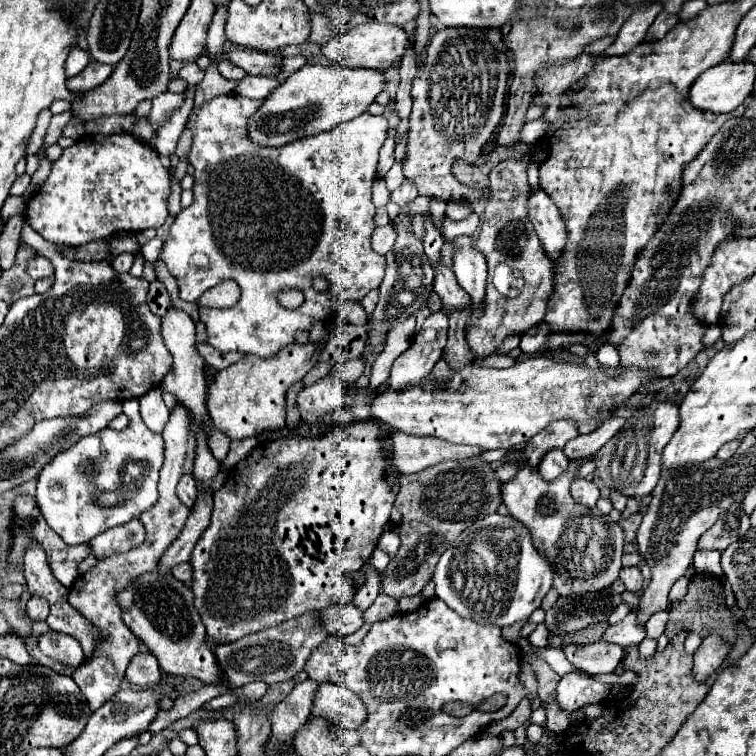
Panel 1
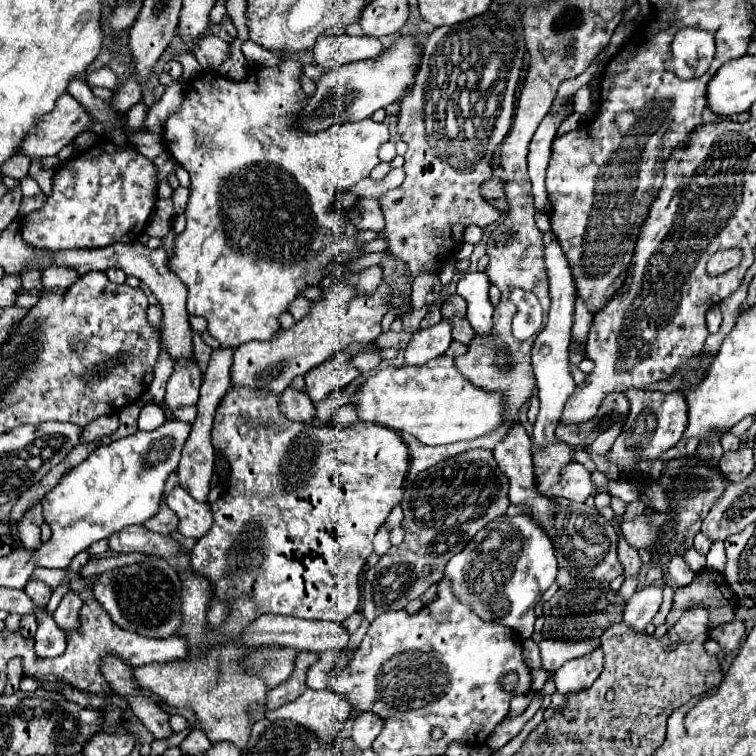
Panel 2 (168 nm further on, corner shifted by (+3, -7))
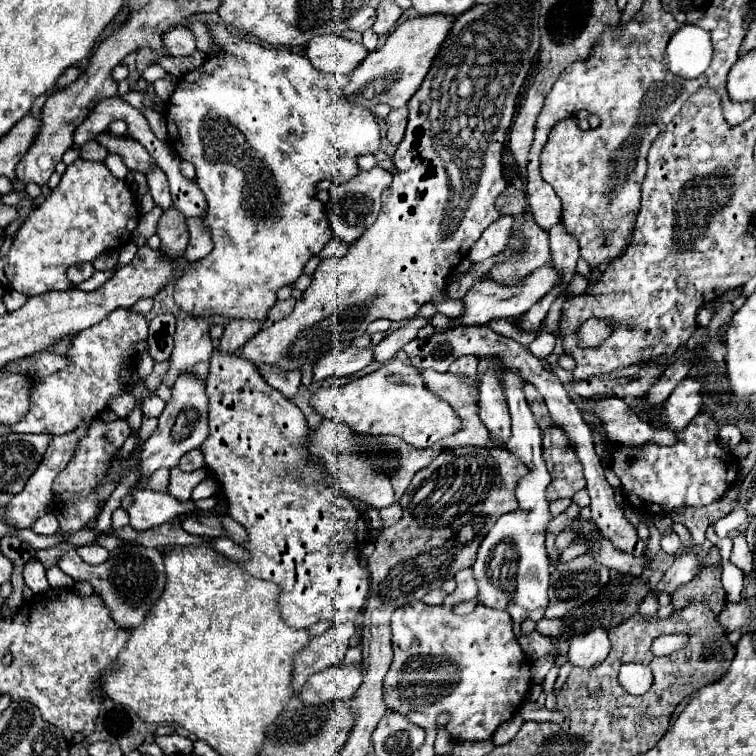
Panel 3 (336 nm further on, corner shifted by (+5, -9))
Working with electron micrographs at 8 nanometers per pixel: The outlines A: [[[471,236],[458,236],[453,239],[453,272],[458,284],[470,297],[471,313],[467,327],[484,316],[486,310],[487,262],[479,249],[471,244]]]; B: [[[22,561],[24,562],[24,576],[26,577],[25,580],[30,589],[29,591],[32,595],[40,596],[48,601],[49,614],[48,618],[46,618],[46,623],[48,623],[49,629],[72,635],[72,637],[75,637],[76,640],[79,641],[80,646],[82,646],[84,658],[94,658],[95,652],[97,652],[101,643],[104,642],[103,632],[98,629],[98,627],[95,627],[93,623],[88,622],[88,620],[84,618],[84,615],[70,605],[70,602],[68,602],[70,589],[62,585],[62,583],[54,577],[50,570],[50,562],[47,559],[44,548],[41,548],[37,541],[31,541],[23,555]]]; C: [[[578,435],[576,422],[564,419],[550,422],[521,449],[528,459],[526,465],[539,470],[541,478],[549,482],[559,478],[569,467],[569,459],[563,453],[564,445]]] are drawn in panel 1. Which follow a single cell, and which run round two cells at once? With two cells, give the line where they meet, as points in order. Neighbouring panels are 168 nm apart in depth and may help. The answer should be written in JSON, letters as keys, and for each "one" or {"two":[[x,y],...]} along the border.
{"A":"one","B":"one","C":{"two":[[562,449],[559,447],[550,449],[539,460],[537,468]]}}

